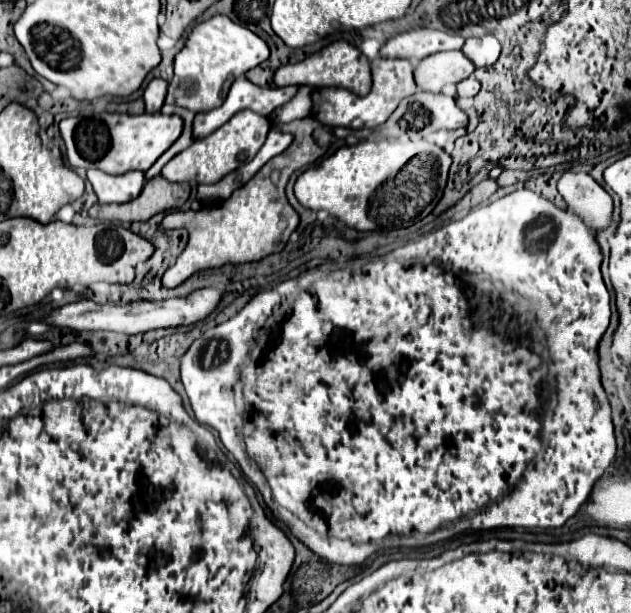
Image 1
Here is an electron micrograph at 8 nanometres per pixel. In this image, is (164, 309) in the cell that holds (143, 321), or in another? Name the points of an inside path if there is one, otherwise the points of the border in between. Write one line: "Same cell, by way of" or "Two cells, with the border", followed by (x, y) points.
Same cell, by way of (154, 315)

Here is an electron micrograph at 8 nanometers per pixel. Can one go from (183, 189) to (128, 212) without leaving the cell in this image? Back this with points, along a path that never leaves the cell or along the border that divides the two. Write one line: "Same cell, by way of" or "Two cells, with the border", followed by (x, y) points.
Same cell, by way of (166, 198)

